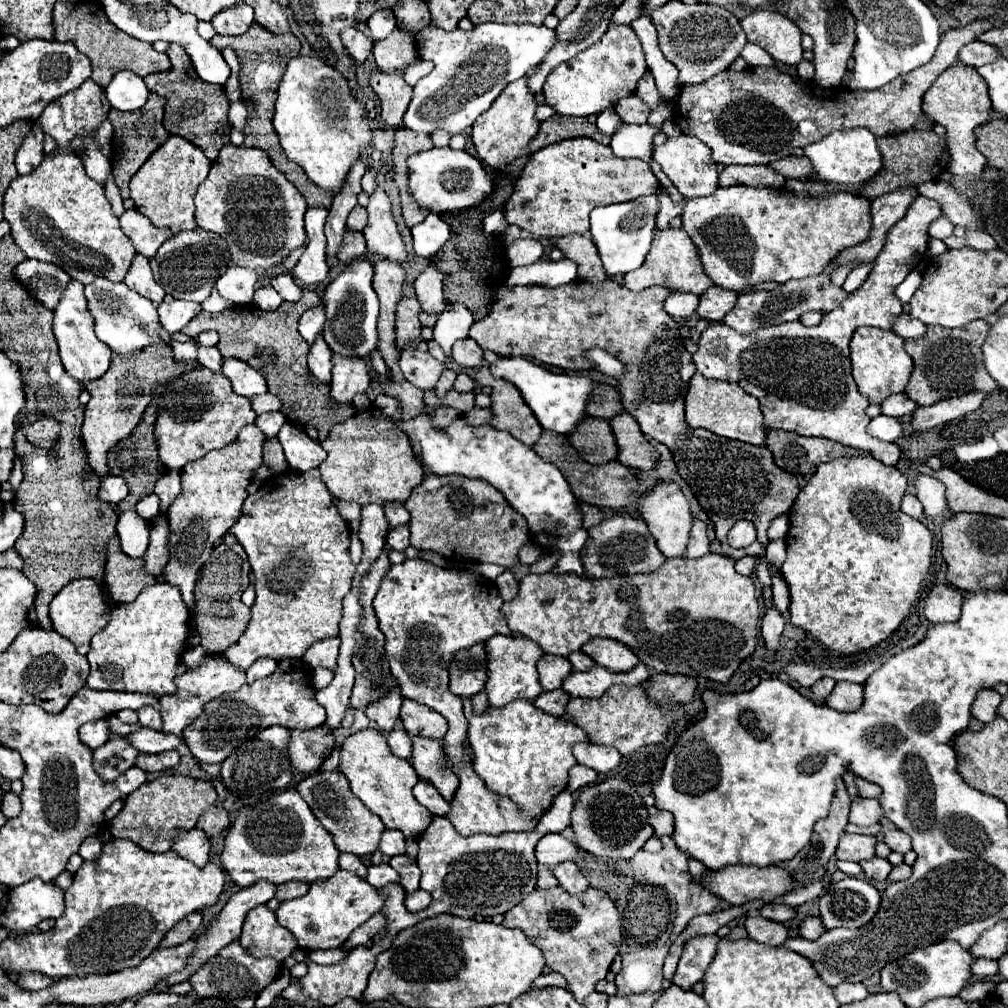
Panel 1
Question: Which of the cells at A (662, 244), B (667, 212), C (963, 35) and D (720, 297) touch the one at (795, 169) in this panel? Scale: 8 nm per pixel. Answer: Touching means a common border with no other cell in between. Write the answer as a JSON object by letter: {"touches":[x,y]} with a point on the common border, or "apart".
{"A":"apart","B":"apart","C":{"touches":[780,159]},"D":"apart"}

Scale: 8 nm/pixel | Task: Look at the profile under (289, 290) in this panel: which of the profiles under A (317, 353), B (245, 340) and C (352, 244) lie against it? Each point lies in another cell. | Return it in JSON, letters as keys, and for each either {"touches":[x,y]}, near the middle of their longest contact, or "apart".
{"A":"apart","B":{"touches":[297,300]},"C":"apart"}

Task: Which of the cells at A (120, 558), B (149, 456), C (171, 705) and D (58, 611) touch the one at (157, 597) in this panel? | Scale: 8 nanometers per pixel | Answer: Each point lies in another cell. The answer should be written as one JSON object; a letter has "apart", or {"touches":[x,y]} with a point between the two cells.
{"A":{"touches":[137,595]},"B":"apart","C":{"touches":[174,688]},"D":{"touches":[100,629]}}

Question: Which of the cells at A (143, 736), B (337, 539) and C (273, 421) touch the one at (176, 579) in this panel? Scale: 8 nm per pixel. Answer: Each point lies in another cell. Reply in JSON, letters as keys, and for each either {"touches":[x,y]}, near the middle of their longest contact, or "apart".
{"A":"apart","B":{"touches":[241,512]},"C":{"touches":[261,430]}}

